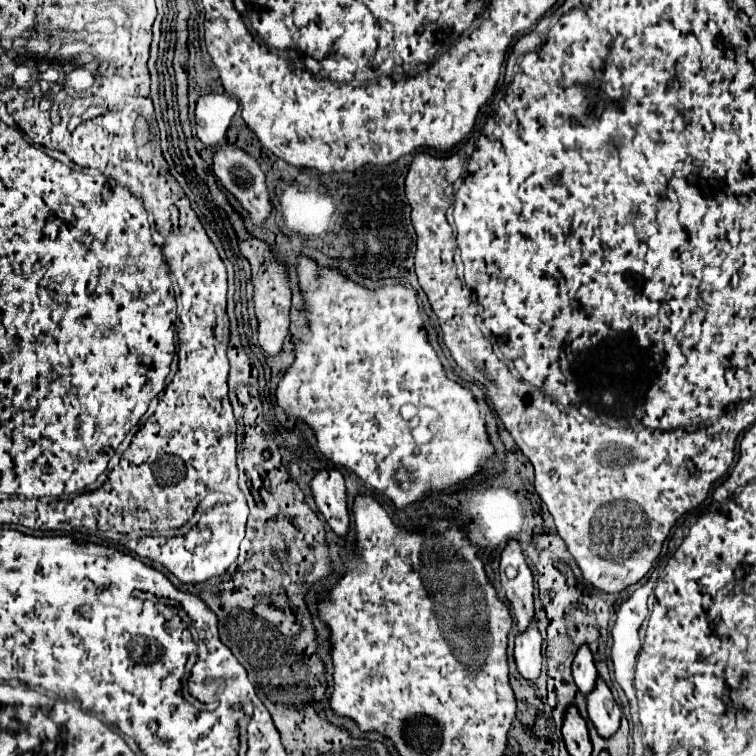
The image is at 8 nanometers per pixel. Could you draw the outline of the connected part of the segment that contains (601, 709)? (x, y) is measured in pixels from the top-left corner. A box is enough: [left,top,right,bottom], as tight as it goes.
[587,678,621,740]

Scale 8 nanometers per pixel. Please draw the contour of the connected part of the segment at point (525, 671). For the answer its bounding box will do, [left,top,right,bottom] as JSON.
[515,624,541,680]

